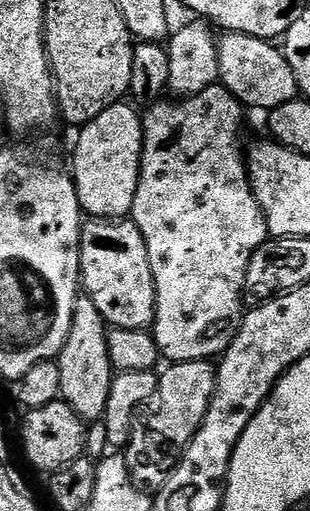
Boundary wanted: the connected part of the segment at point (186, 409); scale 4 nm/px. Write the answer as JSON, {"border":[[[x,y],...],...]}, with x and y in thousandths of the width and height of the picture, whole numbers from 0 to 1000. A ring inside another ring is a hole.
{"border":[[[574,706],[545,712],[539,720],[529,732],[513,732],[500,773],[500,783],[516,785],[516,802],[490,824],[490,855],[503,865],[490,871],[484,857],[452,853],[432,863],[455,890],[503,918],[526,914],[539,894],[565,896],[574,883],[616,867],[619,853],[665,820],[665,804],[697,755],[697,714],[684,706]]]}

